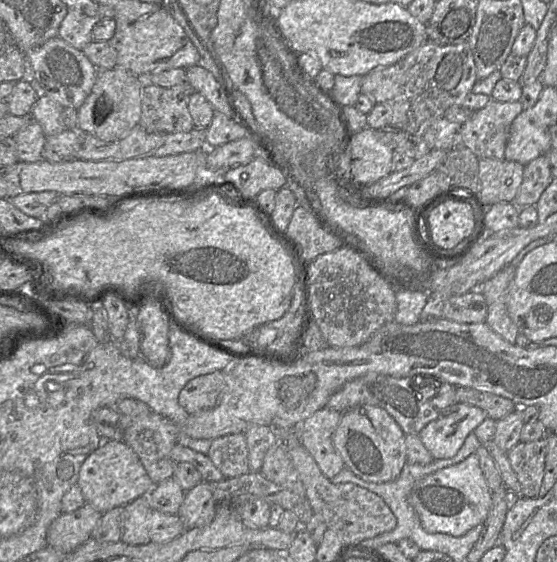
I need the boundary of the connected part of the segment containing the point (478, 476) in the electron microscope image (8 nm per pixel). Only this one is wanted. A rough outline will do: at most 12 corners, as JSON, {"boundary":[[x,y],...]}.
{"boundary":[[471,454],[415,482],[428,532],[459,537],[485,522],[492,492]]}

